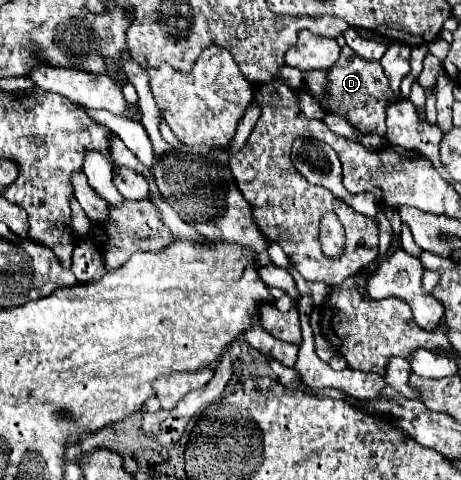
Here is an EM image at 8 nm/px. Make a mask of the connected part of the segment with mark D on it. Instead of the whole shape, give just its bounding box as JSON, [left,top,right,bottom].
[327,47,399,137]

